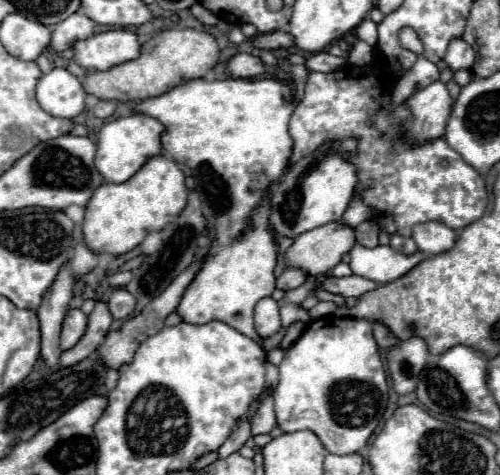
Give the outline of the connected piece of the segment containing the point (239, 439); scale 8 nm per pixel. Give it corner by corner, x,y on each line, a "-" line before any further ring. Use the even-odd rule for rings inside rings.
244,420
244,422
238,426
238,430
232,432
230,438
218,448
218,458
226,458
226,456
230,456
232,452
238,452
250,436
252,436
252,434
250,434
250,424
248,424
248,420

